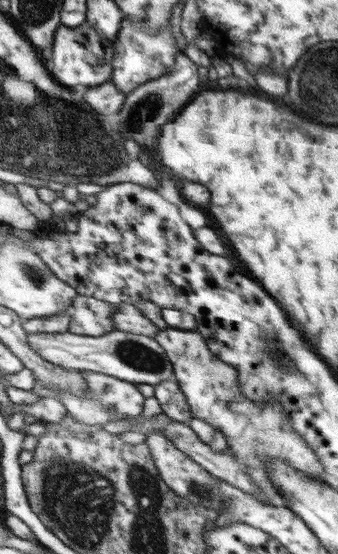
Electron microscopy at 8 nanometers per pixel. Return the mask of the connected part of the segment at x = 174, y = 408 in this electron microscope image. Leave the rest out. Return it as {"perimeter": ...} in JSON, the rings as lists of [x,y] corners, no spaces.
{"perimeter":[[[164,380],[162,384],[158,384],[155,387],[155,390],[156,396],[162,403],[164,412],[170,418],[186,423],[194,417],[192,405],[190,405],[190,401],[188,401],[188,397],[186,397],[186,393],[178,380]]]}

